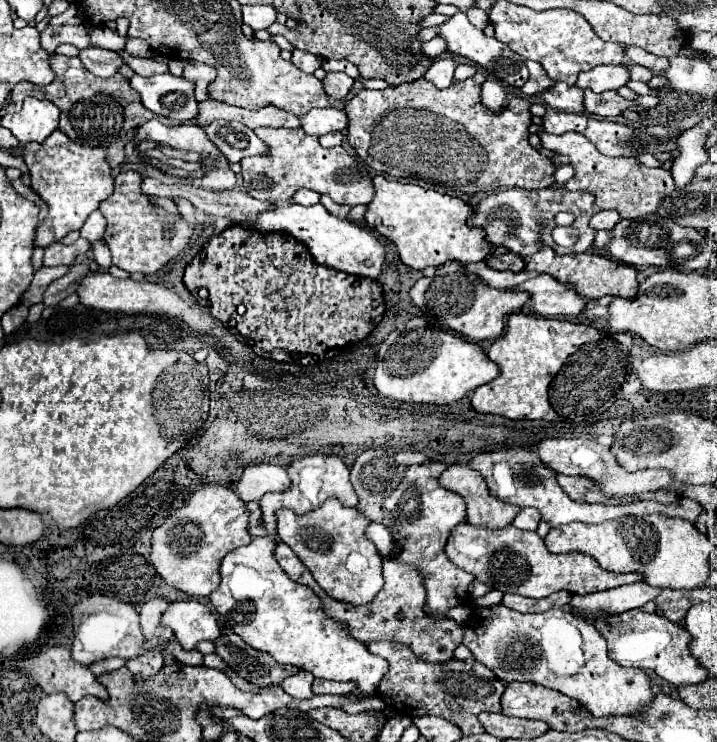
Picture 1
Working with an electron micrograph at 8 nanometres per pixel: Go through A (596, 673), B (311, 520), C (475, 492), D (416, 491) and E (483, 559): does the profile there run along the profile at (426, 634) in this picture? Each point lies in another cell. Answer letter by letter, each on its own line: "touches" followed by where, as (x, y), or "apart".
A: touches (463, 634)
B: touches (322, 588)
C: apart
D: touches (415, 570)
E: apart

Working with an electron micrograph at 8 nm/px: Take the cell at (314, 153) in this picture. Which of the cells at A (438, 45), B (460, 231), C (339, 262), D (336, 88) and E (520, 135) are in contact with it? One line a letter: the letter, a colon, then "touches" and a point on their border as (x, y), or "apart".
A: apart
B: touches (374, 191)
C: touches (281, 203)
D: apart
E: touches (361, 161)

